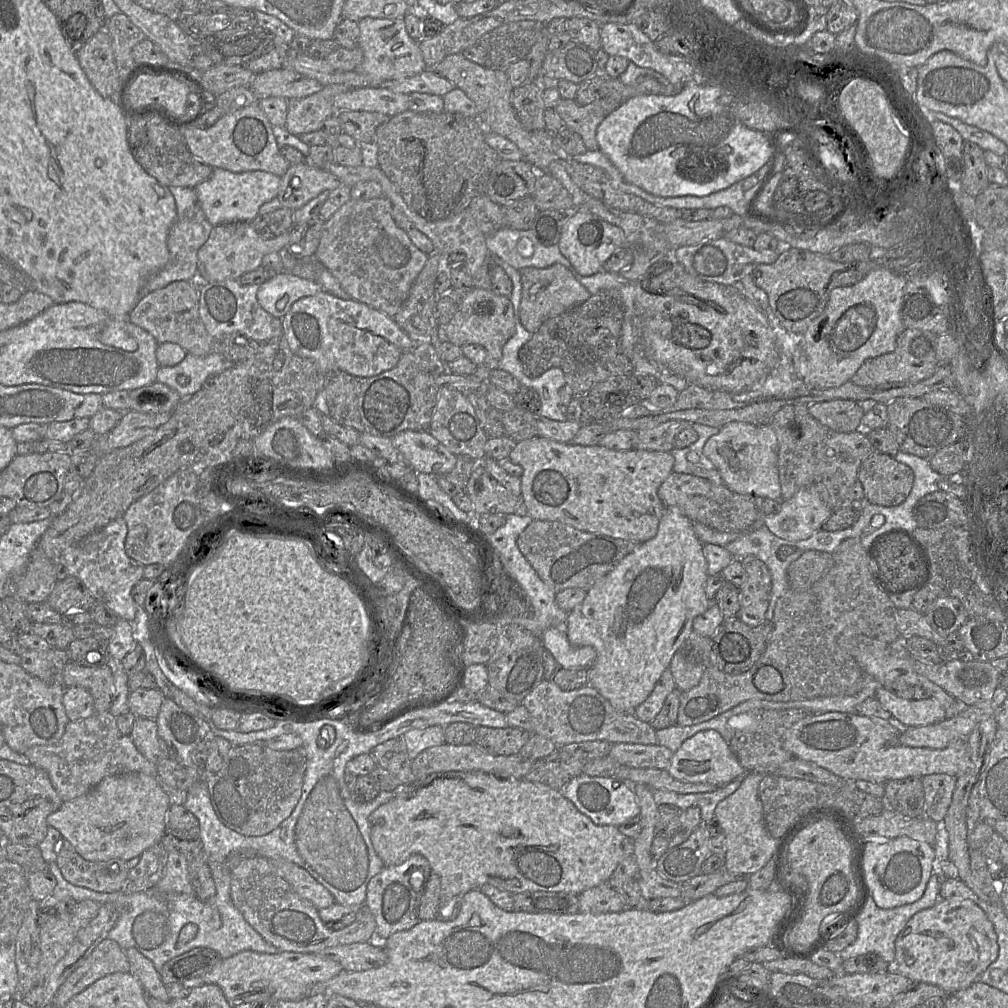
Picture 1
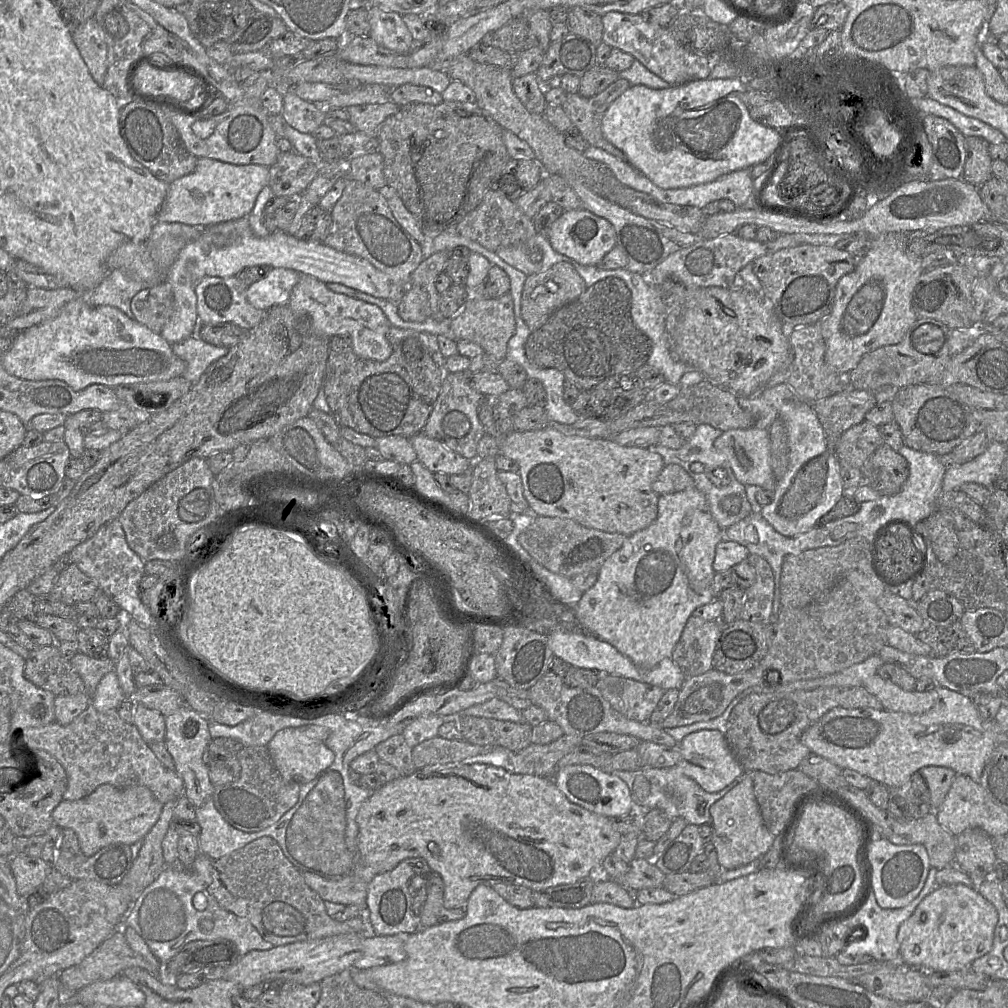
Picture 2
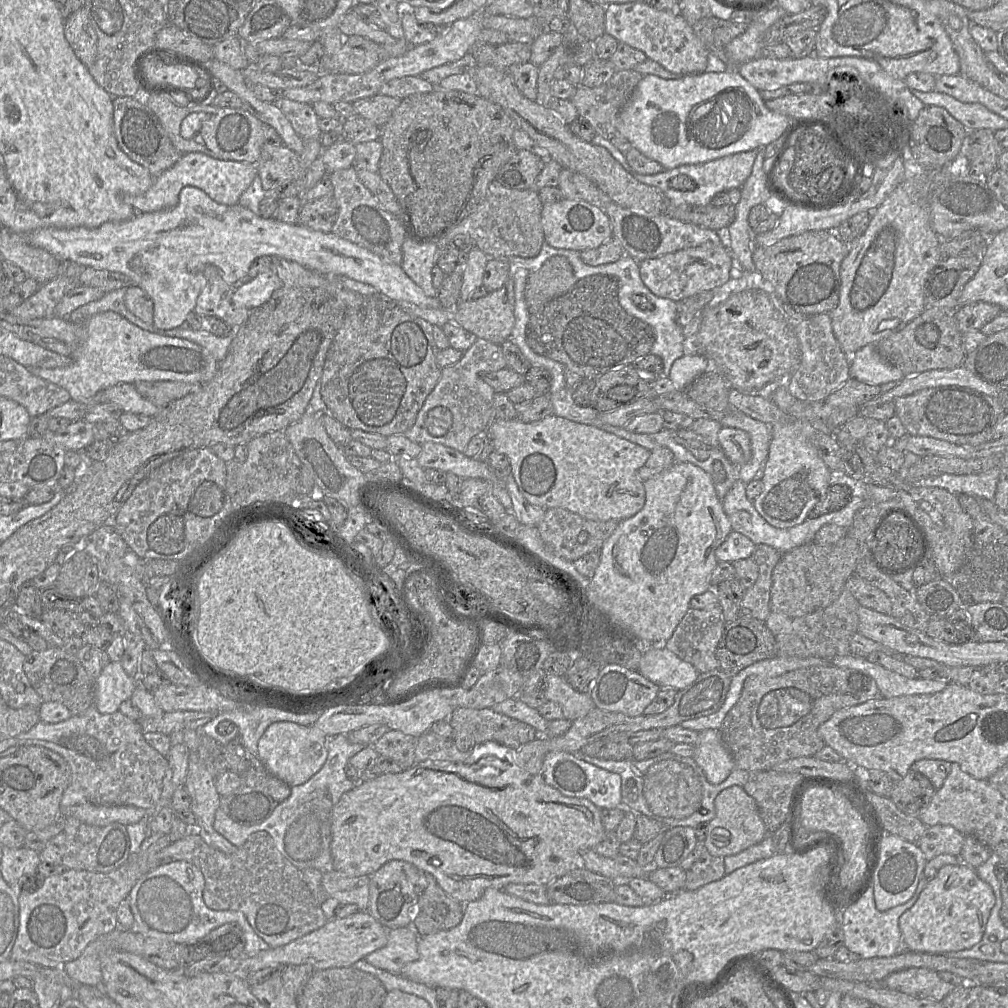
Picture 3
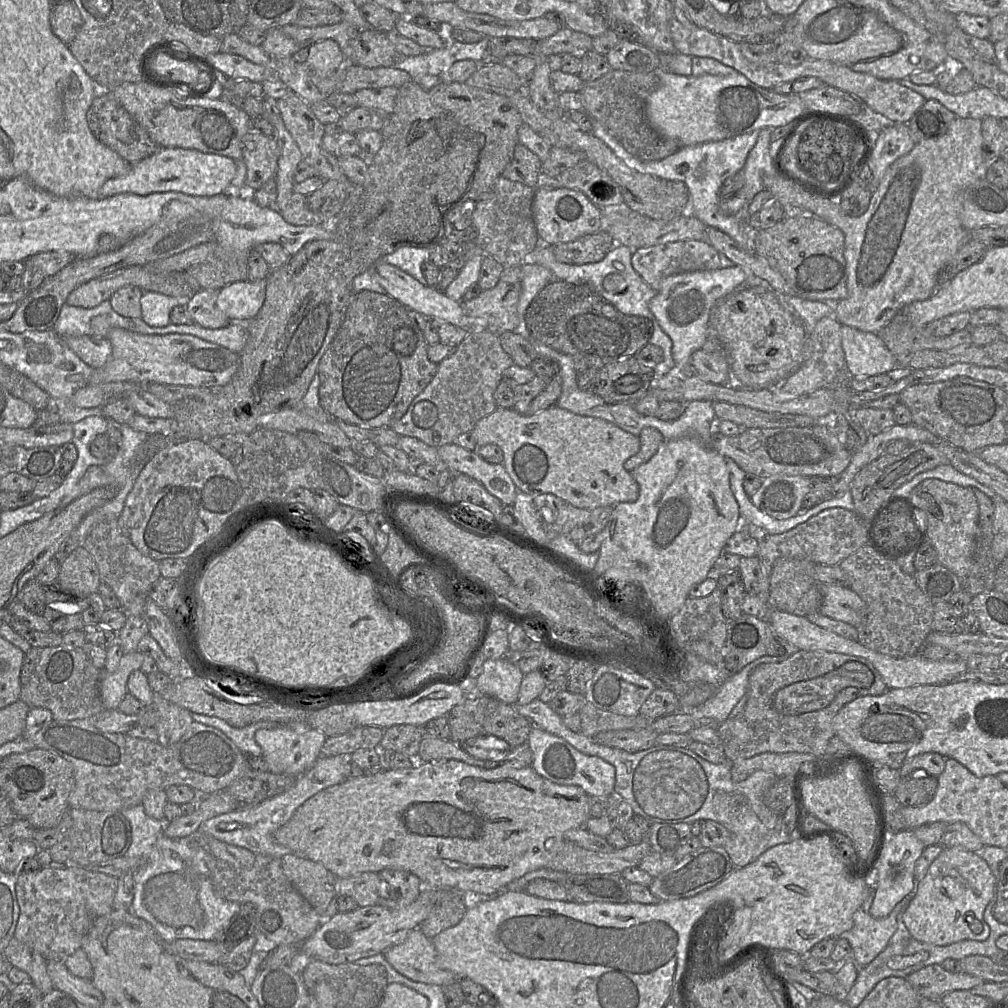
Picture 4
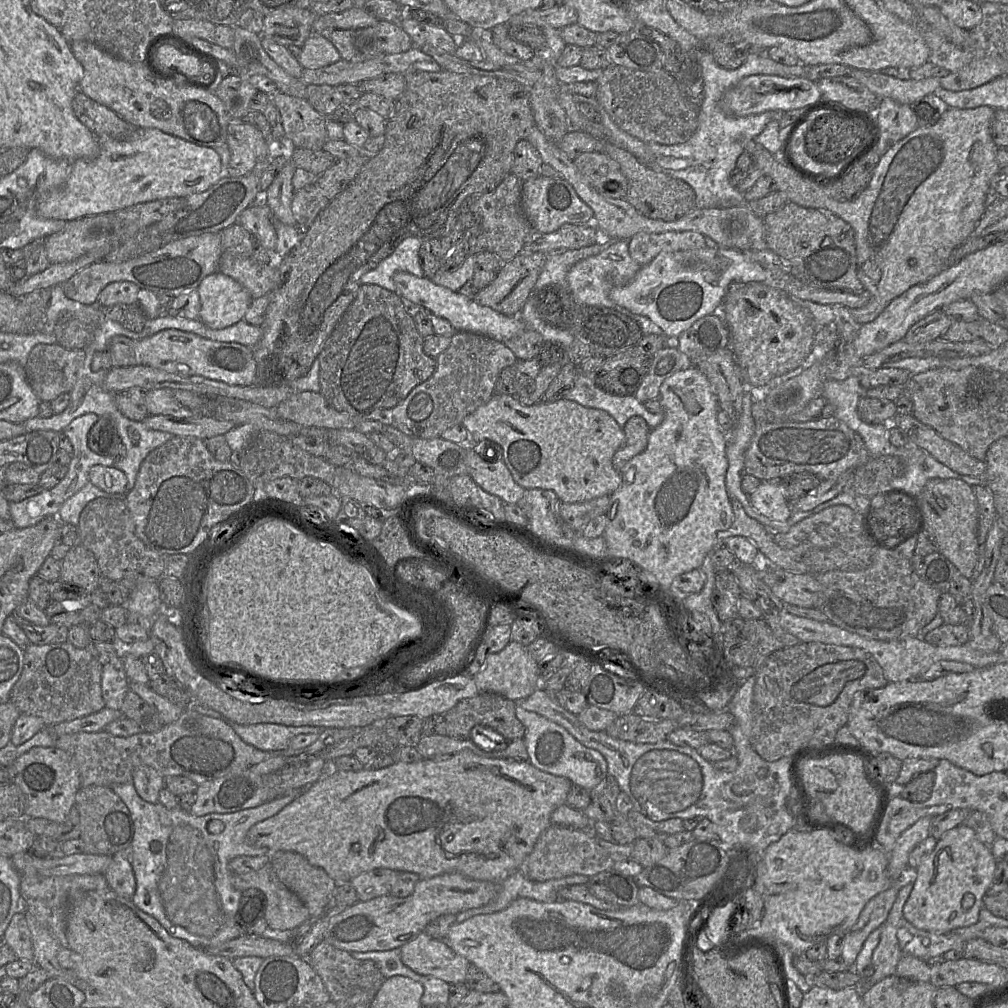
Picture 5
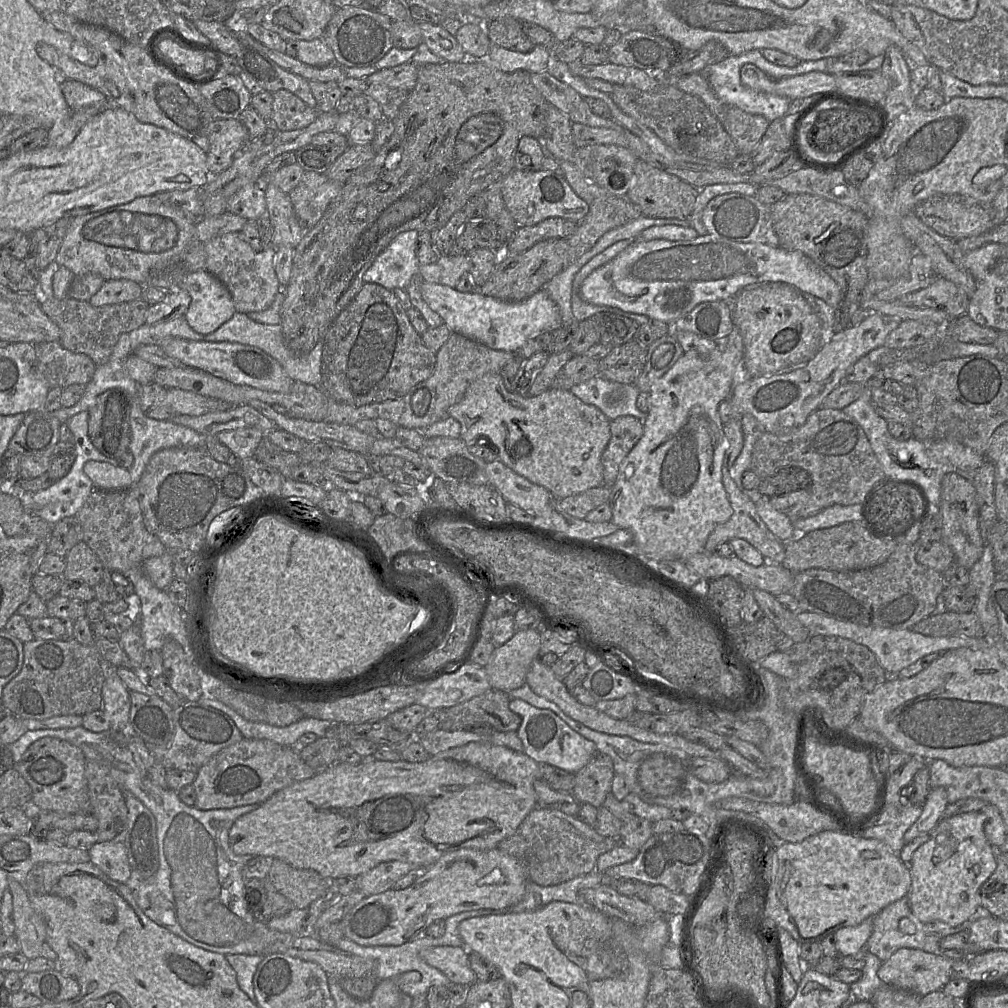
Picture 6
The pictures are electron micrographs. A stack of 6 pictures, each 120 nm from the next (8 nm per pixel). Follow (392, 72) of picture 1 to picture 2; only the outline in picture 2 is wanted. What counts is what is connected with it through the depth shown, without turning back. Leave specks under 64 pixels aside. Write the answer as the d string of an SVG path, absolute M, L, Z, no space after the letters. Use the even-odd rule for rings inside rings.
M368 6L369 36L379 45L397 53L406 53L413 43L402 15Z

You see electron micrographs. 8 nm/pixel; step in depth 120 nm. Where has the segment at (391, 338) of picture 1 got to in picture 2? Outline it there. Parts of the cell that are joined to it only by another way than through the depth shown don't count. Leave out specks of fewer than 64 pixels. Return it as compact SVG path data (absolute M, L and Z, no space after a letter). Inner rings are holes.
M299 274L299 281L293 287L288 305L295 318L295 328L301 334L318 337L347 337L354 353L365 360L382 362L387 360L392 347L388 340L391 324L383 311L376 305L331 291L316 278Z

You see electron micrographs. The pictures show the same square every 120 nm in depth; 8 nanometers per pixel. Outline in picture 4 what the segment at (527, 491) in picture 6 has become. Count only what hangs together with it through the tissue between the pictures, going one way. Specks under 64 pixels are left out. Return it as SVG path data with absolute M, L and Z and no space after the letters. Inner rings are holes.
M446 444L437 450L447 469L475 479L503 505L513 505L517 487L503 463L488 463L478 455L477 451L470 451L456 444Z

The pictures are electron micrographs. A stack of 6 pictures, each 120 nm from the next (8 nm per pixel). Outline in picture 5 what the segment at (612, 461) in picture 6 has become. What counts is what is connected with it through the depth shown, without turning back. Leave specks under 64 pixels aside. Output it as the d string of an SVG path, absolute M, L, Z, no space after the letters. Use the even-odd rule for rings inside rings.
M633 416L623 426L623 430L625 443L613 456L613 466L618 471L630 459L646 449L652 429L641 416Z

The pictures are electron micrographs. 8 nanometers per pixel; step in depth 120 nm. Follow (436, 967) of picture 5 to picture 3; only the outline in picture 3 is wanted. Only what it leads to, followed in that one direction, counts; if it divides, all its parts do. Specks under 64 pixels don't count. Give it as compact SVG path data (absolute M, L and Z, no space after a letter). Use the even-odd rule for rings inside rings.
M413 926L391 930L387 944L364 959L376 968L401 976L403 967L419 958L418 939Z

